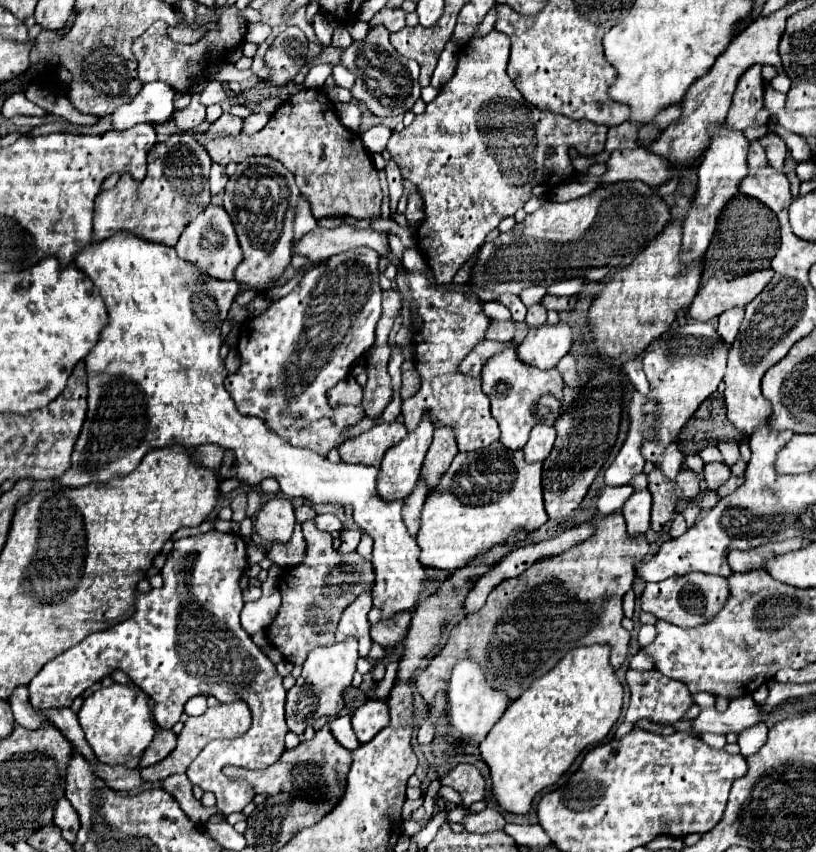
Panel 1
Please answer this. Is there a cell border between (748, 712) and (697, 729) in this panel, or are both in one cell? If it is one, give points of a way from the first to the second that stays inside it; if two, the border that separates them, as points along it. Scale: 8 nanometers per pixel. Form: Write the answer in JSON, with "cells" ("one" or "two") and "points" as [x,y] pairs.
{"cells":"one","points":[[717,721]]}

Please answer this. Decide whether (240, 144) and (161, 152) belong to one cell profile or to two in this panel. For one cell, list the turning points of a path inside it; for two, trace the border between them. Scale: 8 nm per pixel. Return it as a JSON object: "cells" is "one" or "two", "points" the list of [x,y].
{"cells":"two","points":[[194,131],[194,139],[198,141],[198,143],[200,143],[200,145],[202,145],[204,149],[206,149],[213,163]]}

